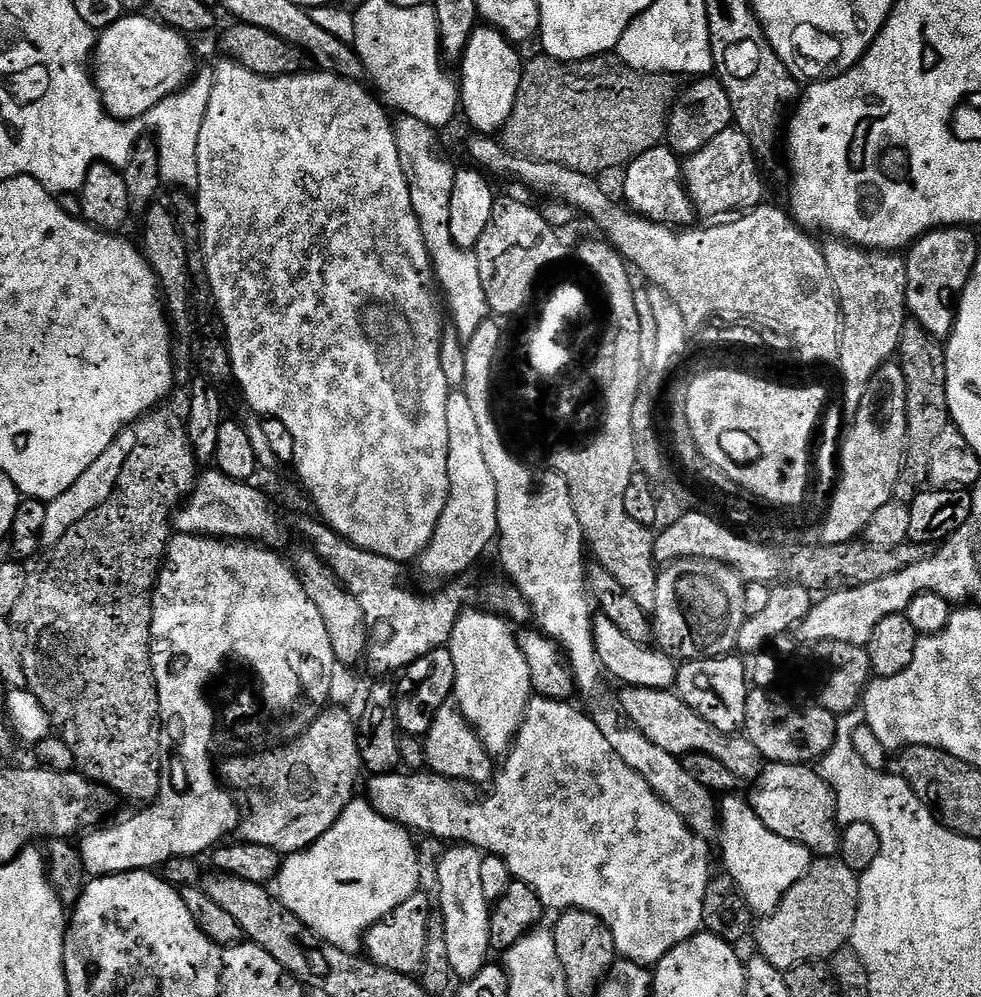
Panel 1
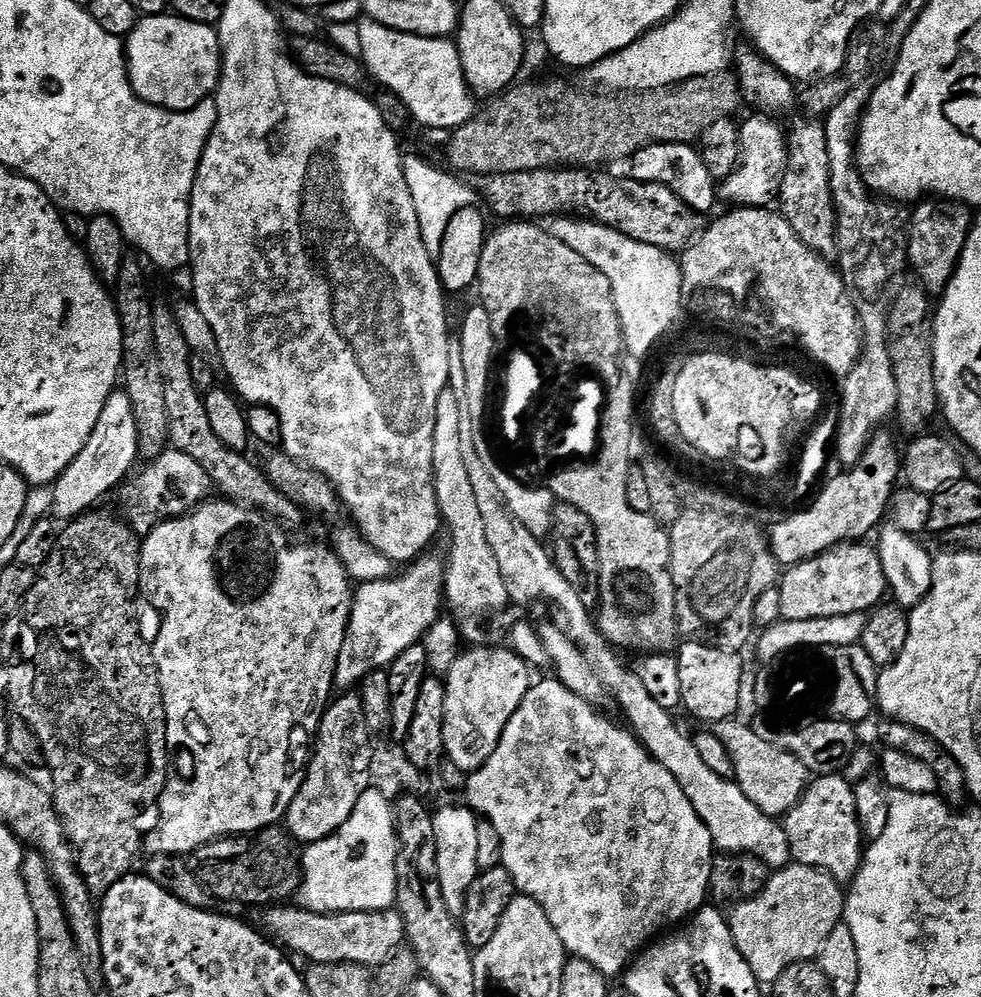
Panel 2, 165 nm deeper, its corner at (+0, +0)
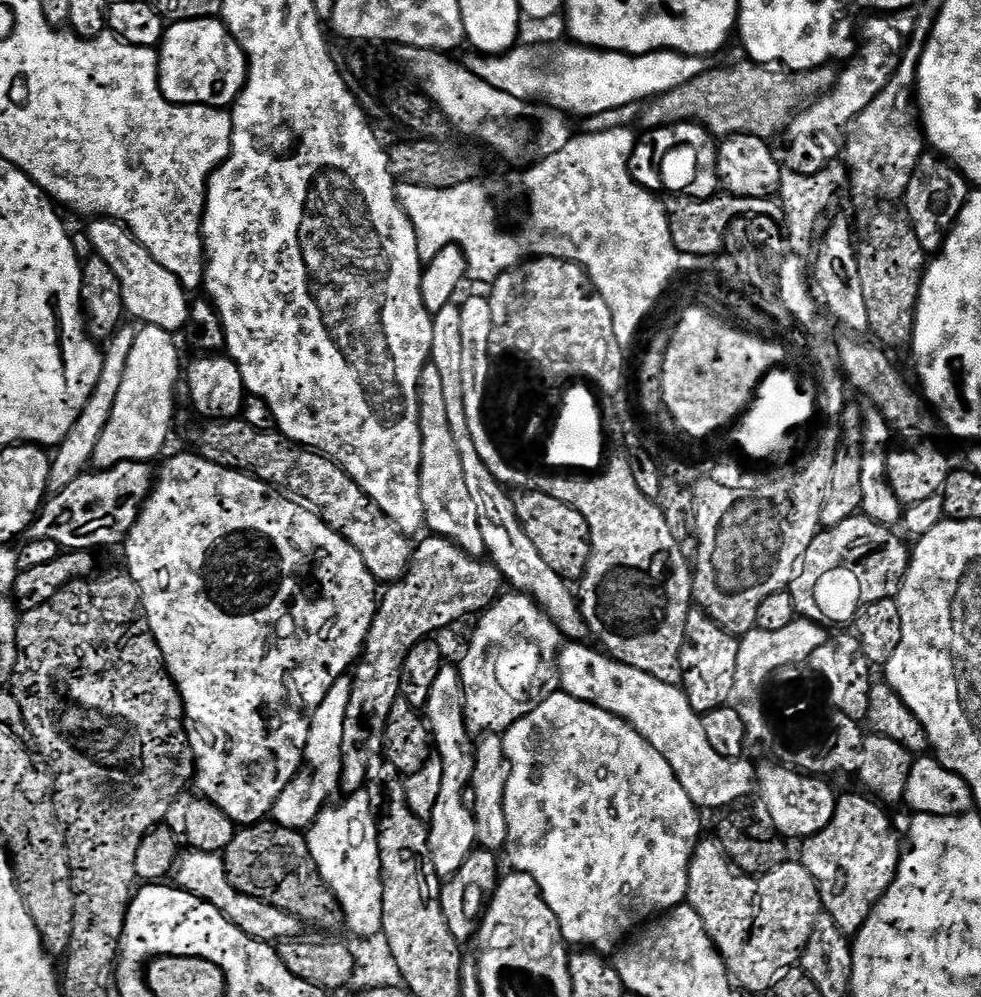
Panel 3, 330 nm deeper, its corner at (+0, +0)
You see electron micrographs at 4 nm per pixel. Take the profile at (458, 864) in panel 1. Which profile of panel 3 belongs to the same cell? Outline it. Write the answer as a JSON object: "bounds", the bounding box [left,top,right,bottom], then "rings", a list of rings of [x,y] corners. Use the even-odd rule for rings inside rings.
{"bounds":[426,666,477,878],"rings":[[[445,666],[438,670],[438,679],[434,681],[430,690],[426,723],[430,729],[430,740],[434,745],[435,755],[442,762],[442,791],[438,794],[434,814],[427,825],[428,845],[432,851],[434,870],[441,878],[450,878],[477,847],[476,818],[473,809],[466,803],[470,756],[469,753],[468,756],[464,753],[463,740],[470,736],[470,729],[464,722],[464,687],[460,681],[459,667]]]}

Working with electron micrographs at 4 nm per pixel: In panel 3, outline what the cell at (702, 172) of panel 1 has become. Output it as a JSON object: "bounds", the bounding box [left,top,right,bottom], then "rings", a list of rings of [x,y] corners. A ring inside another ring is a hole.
{"bounds":[788,6,918,176],"rings":[[[909,6],[889,14],[873,15],[876,17],[862,28],[864,44],[861,38],[862,43],[855,55],[839,69],[835,86],[824,96],[799,109],[788,121],[788,164],[795,175],[813,176],[827,164],[841,159],[848,129],[858,114],[862,114],[862,110],[866,110],[866,106],[870,106],[870,102],[874,102],[874,98],[886,90],[886,82],[890,82],[894,70],[900,64],[906,41],[917,25],[918,12],[917,7]]]}

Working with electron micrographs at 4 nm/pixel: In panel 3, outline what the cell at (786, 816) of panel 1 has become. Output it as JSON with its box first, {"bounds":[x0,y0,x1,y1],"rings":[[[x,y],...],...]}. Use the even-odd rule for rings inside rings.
{"bounds":[798,792,902,938],"rings":[[[856,792],[850,793],[849,796],[841,795],[836,801],[834,818],[830,818],[830,822],[821,832],[803,841],[804,853],[798,856],[799,863],[803,864],[806,870],[810,870],[816,885],[820,888],[821,909],[827,916],[834,918],[838,930],[842,930],[850,938],[859,932],[866,918],[870,918],[876,903],[883,898],[884,892],[894,882],[902,855],[901,837],[900,840],[896,837],[891,818],[884,813],[887,811],[875,799],[864,796],[859,796]]]}

